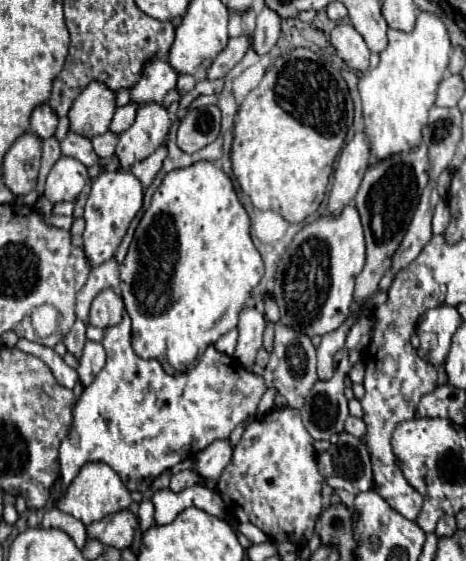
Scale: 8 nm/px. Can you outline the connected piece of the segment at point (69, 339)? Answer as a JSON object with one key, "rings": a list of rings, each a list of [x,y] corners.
{"rings":[[[76,320],[74,326],[70,328],[70,332],[64,336],[64,344],[68,348],[68,352],[72,352],[76,358],[80,358],[86,342],[86,322]]]}

